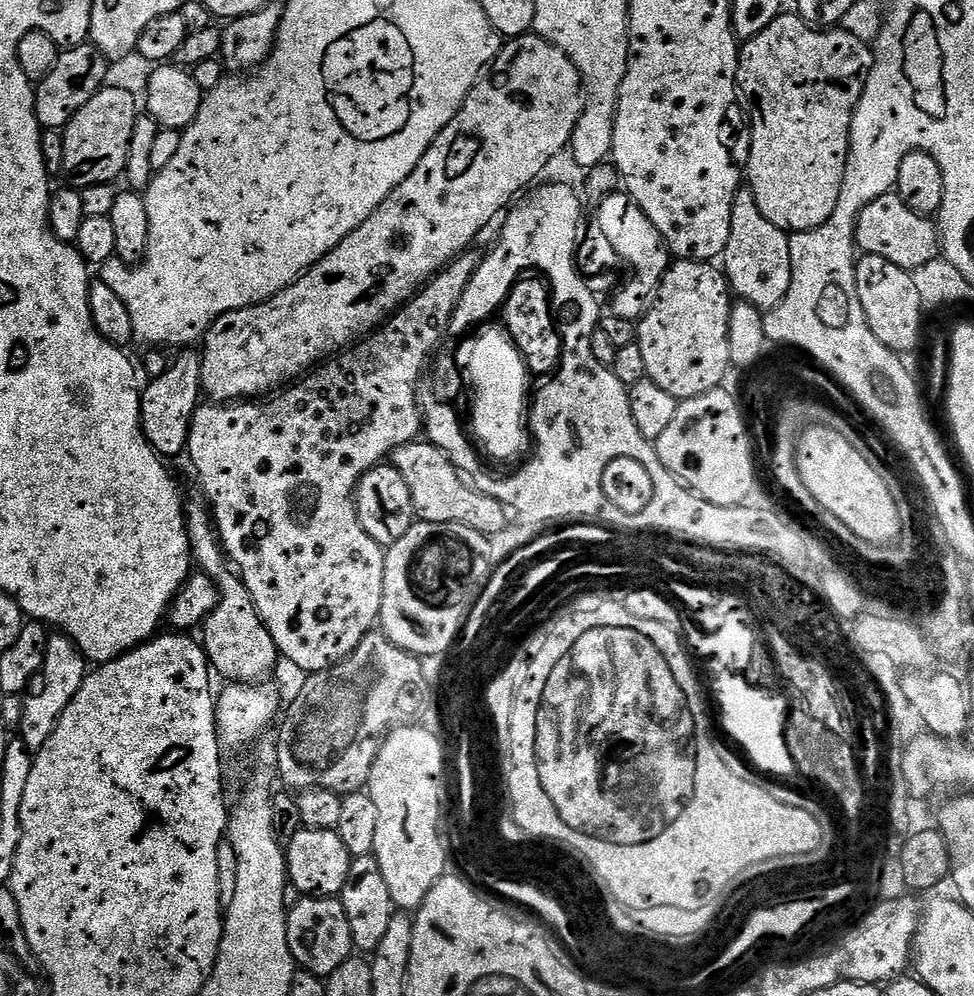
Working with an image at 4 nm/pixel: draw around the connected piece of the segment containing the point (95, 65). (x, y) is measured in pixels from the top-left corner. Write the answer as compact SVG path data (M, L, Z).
M85 42L77 48L61 51L58 62L46 78L35 85L36 117L44 130L62 130L72 121L74 114L94 98L105 87L110 61L91 43Z

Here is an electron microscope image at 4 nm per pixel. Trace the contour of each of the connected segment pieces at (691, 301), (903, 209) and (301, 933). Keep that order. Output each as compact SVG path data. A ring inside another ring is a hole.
M676 260L636 326L635 344L642 350L648 379L681 402L717 391L732 368L727 336L733 305L728 277L715 263Z
M889 190L885 196L874 198L858 214L856 223L856 246L865 256L886 258L894 266L915 270L937 259L942 252L942 236L936 233L933 221L927 216L919 216L895 191Z
M305 896L288 908L288 945L290 954L305 972L327 978L353 955L352 931L346 910L339 899L326 896Z

